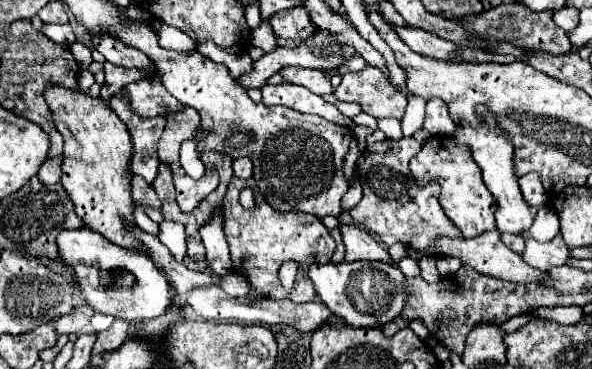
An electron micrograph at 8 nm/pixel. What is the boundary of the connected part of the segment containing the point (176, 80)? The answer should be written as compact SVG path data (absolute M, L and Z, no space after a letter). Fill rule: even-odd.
M119 24L113 28L113 34L117 38L123 38L129 46L139 48L141 52L145 52L155 68L159 70L161 82L165 84L165 88L169 90L169 94L173 94L179 102L195 108L201 114L201 128L199 132L208 132L208 137L199 142L197 147L198 155L201 156L203 150L211 149L222 154L227 154L231 158L239 158L239 156L247 156L253 160L253 178L259 186L259 190L263 192L265 200L281 212L305 212L305 214L313 214L317 218L323 216L339 216L341 214L341 198L343 194L349 190L349 184L343 176L343 162L345 162L345 154L349 150L349 142L353 140L353 132L345 126L327 122L325 118L317 116L317 114L301 114L293 108L287 106L265 106L265 104L255 104L247 92L241 86L235 86L235 80L229 74L229 68L223 64L215 64L209 58L201 56L199 52L193 54L177 54L173 50L165 50L157 44L157 34L151 26L147 24ZM231 130L247 130L253 132L253 140L247 142L241 148L231 148L225 146L225 138L227 134L231 134Z

